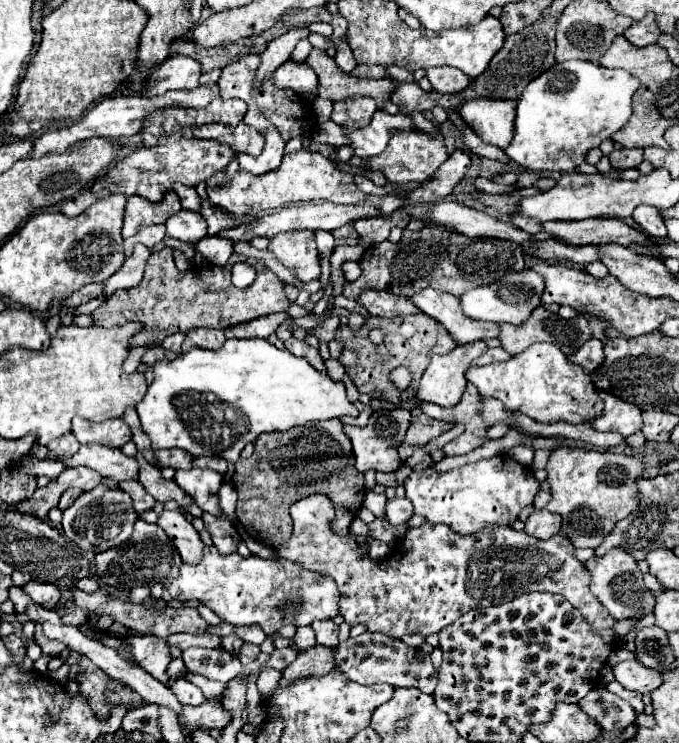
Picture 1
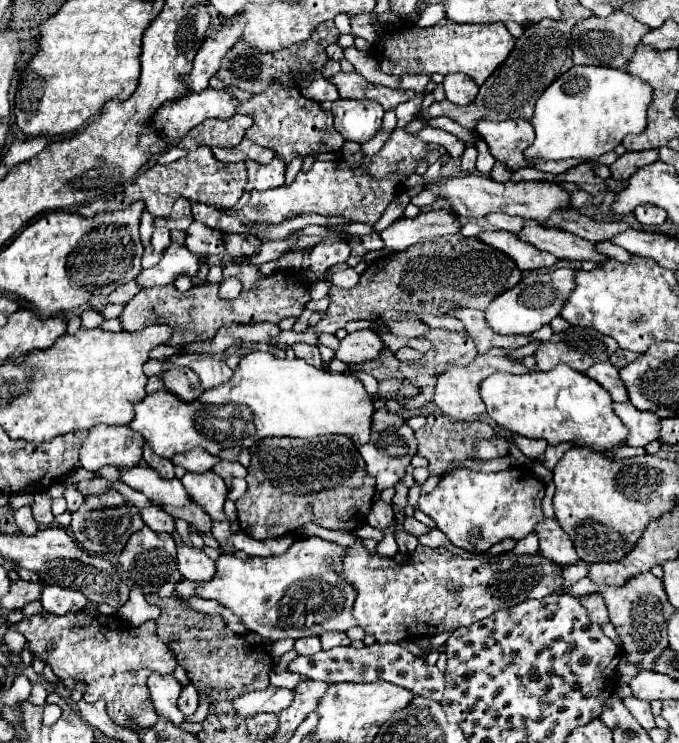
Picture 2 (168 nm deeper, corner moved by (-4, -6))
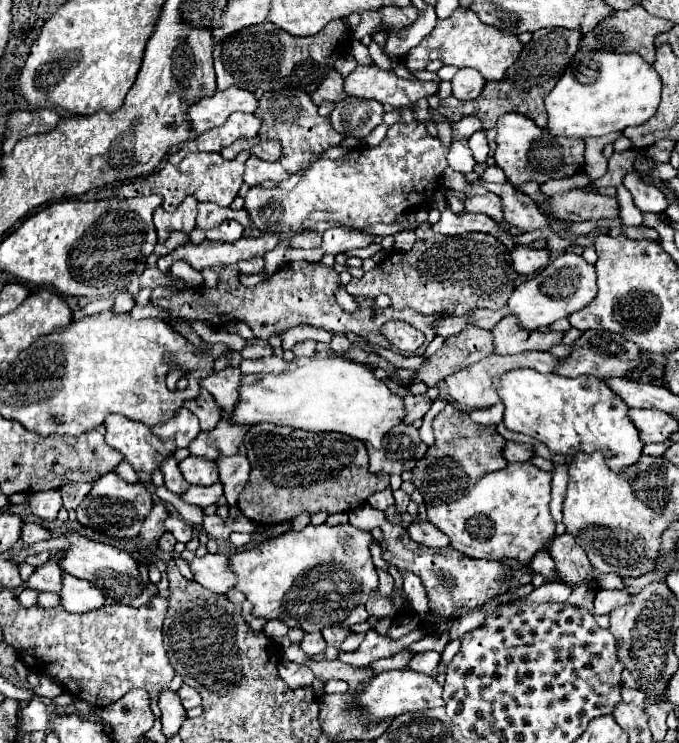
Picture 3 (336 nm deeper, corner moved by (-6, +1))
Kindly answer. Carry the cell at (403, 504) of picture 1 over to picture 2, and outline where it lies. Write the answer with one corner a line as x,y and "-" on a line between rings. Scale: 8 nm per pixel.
406,517
402,525
404,525
404,531
406,531
408,535
414,535
414,537
420,537
420,535
428,535
428,533
430,533
430,527
422,525
422,523
416,521
414,517

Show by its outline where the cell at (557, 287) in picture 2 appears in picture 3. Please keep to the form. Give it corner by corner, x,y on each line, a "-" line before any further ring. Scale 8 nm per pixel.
564,252
556,260
552,260
542,272
538,272
534,278
522,282
514,288
510,294
506,306
512,316
518,318
518,324
524,330
538,330
546,328
552,322
566,318
568,314
580,310
580,306
592,302
596,296
596,270
592,264
588,264
582,256

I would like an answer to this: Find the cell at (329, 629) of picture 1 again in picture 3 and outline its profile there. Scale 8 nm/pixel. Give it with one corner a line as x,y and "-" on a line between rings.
330,626
330,628
324,628
322,630
322,636
326,640
328,646
336,646
340,648
340,644
350,636
350,628
348,626

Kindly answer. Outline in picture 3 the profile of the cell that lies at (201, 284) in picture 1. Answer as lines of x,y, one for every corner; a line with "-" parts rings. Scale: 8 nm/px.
304,260
302,262
288,262
288,264
252,288
244,286
238,278
240,272
230,270
230,268
220,270
216,288
200,286
200,288
188,288
184,292
176,292
174,288
158,286
152,290
150,304
166,310
170,314
170,326
174,330
178,330
178,334
184,334
184,338
194,346
204,346
204,340
192,330
194,320
204,320
210,326
218,326
218,328
226,326
228,322
242,320
242,322
248,322
248,326
252,328
256,338
270,338
272,334
276,334
280,330
288,330
296,324
312,324
312,326
324,328
332,334
346,334
346,332
360,334
378,346
390,348
392,352
402,352
402,350
392,346
386,340
386,336
380,332
380,328
388,320
402,320
402,322
414,326
416,330
420,330
426,338
424,344
420,346
420,350
402,352
404,356
414,356
414,354
422,356
426,346
434,340
436,334
432,330
432,322
438,316
422,316
422,314
416,314
416,310
392,310
392,308
384,308
384,310
374,312
370,298
356,298
360,304
360,310
354,314
348,314
336,304
336,298
334,298
334,290
340,286
340,276
334,268
326,268
322,264
304,262

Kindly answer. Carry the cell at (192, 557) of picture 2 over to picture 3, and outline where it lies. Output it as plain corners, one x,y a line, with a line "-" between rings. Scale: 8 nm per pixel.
206,554
202,558
196,556
188,564
194,580
216,594
226,594
236,582
236,576
228,570
228,560
224,554

